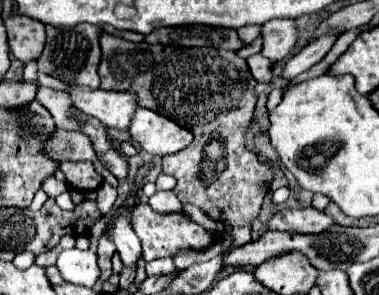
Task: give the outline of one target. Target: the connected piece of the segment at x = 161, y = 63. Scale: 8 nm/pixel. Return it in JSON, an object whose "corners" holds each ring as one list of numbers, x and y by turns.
{"corners":[[109,33,101,35,101,89,107,91,133,91,137,95,137,105,147,107,155,113,161,113,181,127,193,133,193,141,175,155,163,157,163,173,177,179,175,193,181,203,199,205,211,219,223,221,229,225,243,225,253,221,259,215,265,191,275,179,275,169,263,163,245,143,245,133,255,117,255,85,257,81,249,73,247,61,235,51,201,47,187,49,177,45,149,45,149,43,131,43]]}

